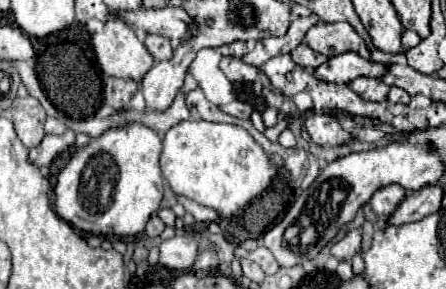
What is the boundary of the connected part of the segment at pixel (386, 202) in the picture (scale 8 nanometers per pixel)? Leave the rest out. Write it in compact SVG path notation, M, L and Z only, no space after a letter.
M393 184L393 186L385 186L385 188L377 190L377 194L373 194L373 198L369 200L369 206L377 216L391 214L401 204L403 198L405 198L405 190L397 184Z

